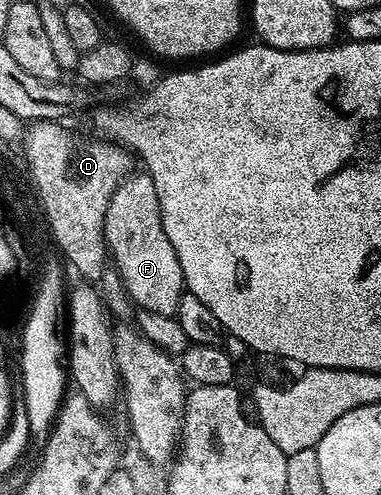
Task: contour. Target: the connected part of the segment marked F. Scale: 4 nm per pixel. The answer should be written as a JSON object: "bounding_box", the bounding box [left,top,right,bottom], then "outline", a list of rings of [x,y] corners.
{"bounding_box":[105,174,186,316],"outline":[[[148,174],[133,175],[126,175],[107,206],[105,242],[132,303],[156,314],[172,316],[186,291],[183,270],[179,266],[175,246],[171,246],[171,238],[167,238],[163,230],[155,182]]]}

